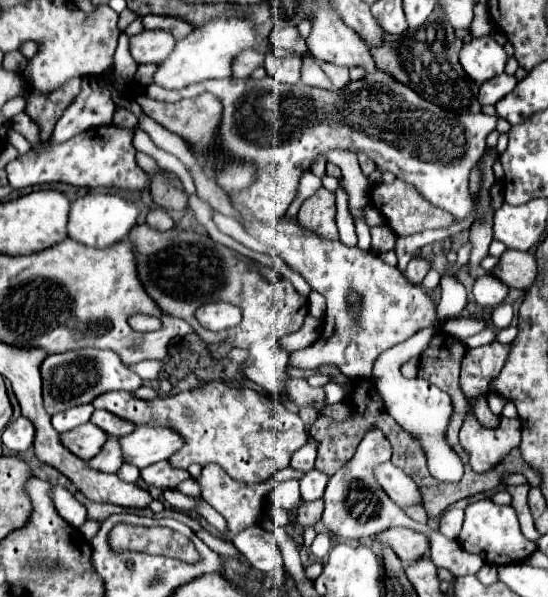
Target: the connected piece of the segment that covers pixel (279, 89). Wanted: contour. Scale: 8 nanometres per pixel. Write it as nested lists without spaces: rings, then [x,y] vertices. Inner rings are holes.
[[[377,71],[373,75],[367,75],[361,81],[351,81],[341,91],[323,91],[307,85],[289,87],[283,83],[277,83],[275,79],[261,79],[259,83],[255,79],[209,79],[201,83],[187,85],[183,89],[163,89],[159,85],[149,85],[147,95],[159,101],[179,101],[183,97],[193,97],[203,91],[213,93],[223,101],[223,117],[221,117],[221,147],[227,155],[235,159],[243,159],[249,163],[255,163],[257,167],[257,181],[253,187],[249,187],[245,193],[241,193],[237,199],[241,199],[251,213],[265,221],[265,223],[277,223],[285,215],[289,203],[295,199],[299,175],[303,169],[309,169],[311,161],[319,153],[327,153],[329,149],[347,149],[347,151],[365,151],[369,159],[377,163],[377,167],[393,171],[395,177],[399,177],[405,183],[411,183],[417,187],[417,191],[439,209],[453,215],[455,223],[461,223],[467,219],[473,211],[473,199],[469,191],[469,175],[471,169],[477,165],[485,151],[485,137],[495,129],[497,117],[489,117],[483,113],[477,115],[463,115],[463,113],[451,113],[443,111],[441,107],[421,99],[413,89],[393,83],[393,79],[385,77],[383,71]],[[265,93],[273,93],[277,99],[279,115],[265,115]]]

